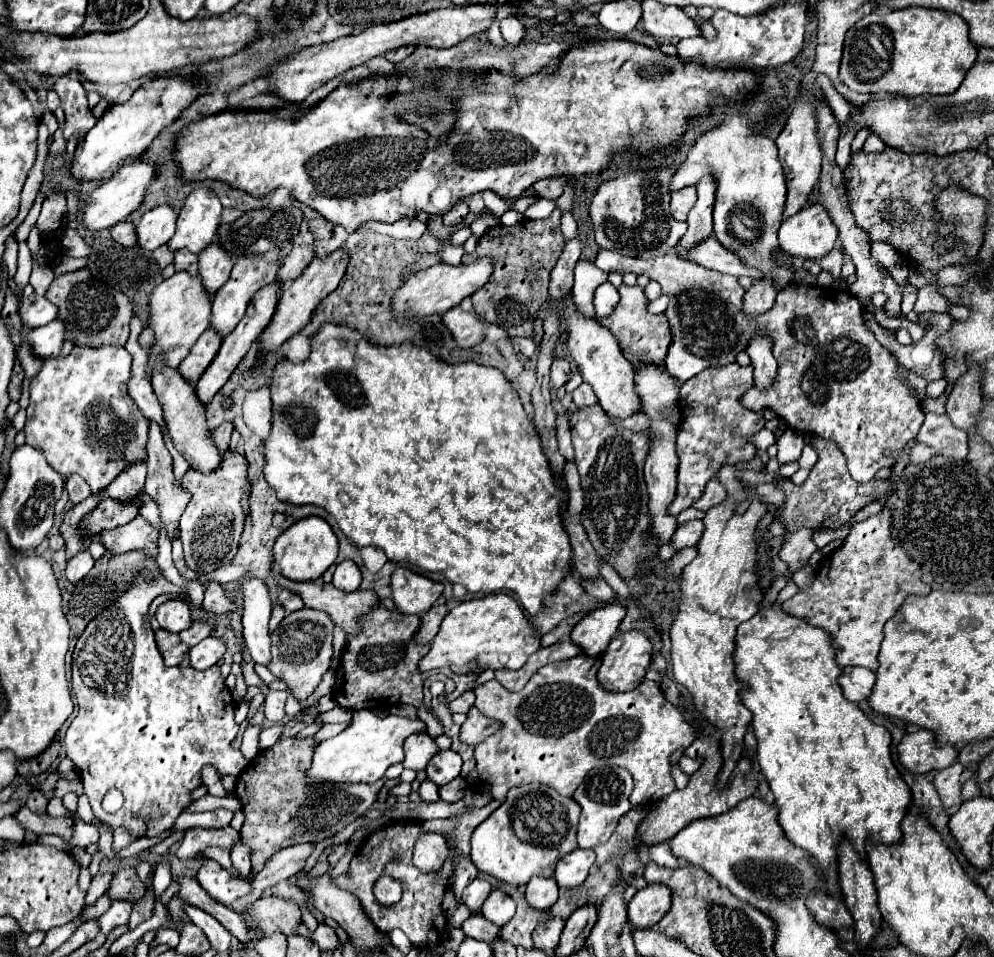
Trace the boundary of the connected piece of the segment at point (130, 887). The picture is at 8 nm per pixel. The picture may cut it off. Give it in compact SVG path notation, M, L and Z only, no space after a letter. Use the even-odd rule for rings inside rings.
M120 868L118 872L114 872L106 894L108 894L112 900L138 902L138 900L146 894L146 886L144 886L144 882L136 876L136 872L134 872L132 868Z

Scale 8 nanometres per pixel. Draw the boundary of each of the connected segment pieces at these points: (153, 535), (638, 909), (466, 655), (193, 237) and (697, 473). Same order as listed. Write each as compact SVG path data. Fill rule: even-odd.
M136 516L132 522L102 532L100 542L112 554L122 554L130 550L146 550L148 554L156 554L158 548L158 530L144 520L144 516Z
M648 884L638 890L628 904L628 924L632 932L654 928L670 910L670 894L670 888L660 884Z
M490 594L486 598L460 602L448 610L448 616L444 616L436 638L430 642L428 654L420 660L420 672L450 668L458 676L470 676L470 674L480 674L484 670L498 670L498 668L518 670L528 660L528 656L532 656L538 648L540 648L540 638L534 632L532 624L526 620L518 600L514 600L508 594Z
M194 188L178 214L176 234L168 242L170 250L188 248L200 254L216 236L222 218L222 204L210 188Z
M736 362L720 368L706 368L692 380L686 380L680 390L678 406L682 408L682 422L678 430L678 492L668 508L670 516L678 516L688 510L704 492L710 478L718 476L720 468L726 464L748 462L756 454L756 446L750 438L764 428L762 412L750 412L740 404L740 396L754 386L752 364L740 366Z

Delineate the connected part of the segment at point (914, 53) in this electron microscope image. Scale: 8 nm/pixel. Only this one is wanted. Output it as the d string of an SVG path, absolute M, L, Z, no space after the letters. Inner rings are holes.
M918 6L888 14L872 12L846 32L840 80L860 94L888 92L906 98L952 94L974 66L976 54L978 48L968 36L968 24L960 16Z

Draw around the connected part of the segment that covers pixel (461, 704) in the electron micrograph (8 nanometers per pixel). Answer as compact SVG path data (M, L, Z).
M464 692L456 700L450 700L450 702L446 702L446 696L442 696L440 702L446 704L450 708L450 712L468 712L474 704L474 692Z

